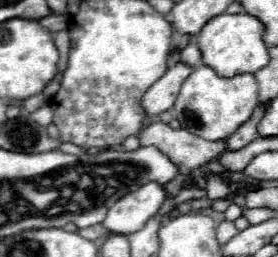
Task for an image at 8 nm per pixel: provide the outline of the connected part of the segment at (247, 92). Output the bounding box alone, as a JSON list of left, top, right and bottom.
[173,66,257,140]

